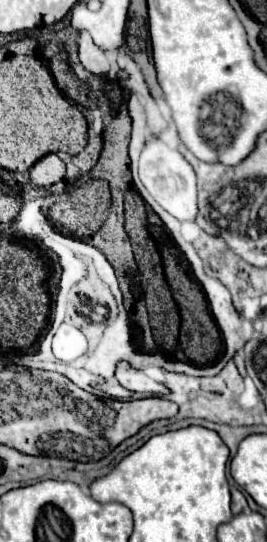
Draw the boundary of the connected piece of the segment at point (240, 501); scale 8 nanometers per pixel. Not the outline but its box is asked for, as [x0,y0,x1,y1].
[232,489,248,515]

